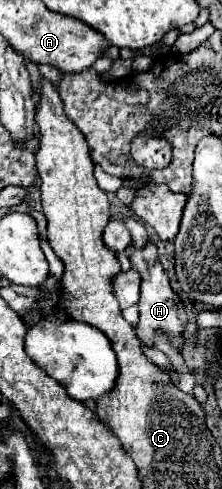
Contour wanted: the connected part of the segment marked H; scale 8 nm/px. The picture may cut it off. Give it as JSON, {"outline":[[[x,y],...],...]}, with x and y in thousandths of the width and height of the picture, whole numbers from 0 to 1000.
{"outline":[[[671,497],[644,509],[581,509],[590,546],[635,558],[635,611],[626,611],[626,661],[608,669],[608,685],[653,710],[698,710],[698,685],[734,681],[761,701],[815,718],[824,714],[824,677],[842,665],[842,636],[815,607],[770,591],[761,566],[707,534],[707,505]]]}

